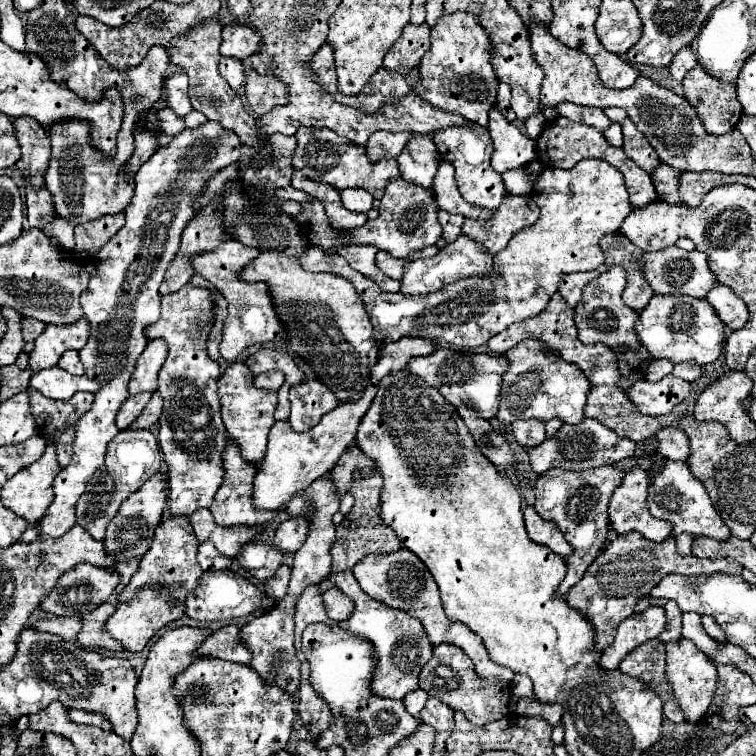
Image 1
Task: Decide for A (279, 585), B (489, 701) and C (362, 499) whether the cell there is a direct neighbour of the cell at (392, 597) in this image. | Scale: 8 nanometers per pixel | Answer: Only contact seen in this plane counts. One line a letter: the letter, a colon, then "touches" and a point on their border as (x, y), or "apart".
A: apart
B: touches (473, 662)
C: touches (376, 554)

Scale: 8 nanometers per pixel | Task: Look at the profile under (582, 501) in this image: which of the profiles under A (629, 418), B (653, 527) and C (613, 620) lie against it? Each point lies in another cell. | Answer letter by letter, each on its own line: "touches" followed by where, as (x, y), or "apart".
A: apart
B: touches (610, 499)
C: touches (585, 572)

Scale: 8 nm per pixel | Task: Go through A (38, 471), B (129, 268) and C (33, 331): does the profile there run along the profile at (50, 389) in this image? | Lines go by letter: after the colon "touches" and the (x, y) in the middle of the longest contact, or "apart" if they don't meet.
A: apart
B: touches (93, 380)
C: apart

